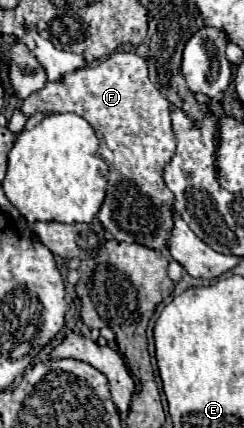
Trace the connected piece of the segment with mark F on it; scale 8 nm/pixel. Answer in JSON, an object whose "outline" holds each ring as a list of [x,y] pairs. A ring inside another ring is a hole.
{"outline":[[[117,51],[107,61],[95,67],[87,67],[87,69],[65,75],[61,83],[49,81],[41,91],[33,93],[31,97],[23,101],[21,113],[27,117],[35,113],[43,113],[43,115],[77,113],[85,121],[89,121],[89,125],[97,133],[97,139],[101,141],[99,155],[103,157],[103,161],[109,165],[109,171],[111,171],[107,195],[105,195],[105,201],[101,205],[97,219],[101,221],[105,231],[109,231],[117,241],[139,243],[155,251],[167,251],[169,235],[173,231],[175,207],[173,207],[173,193],[167,189],[163,181],[163,167],[173,157],[177,139],[175,139],[175,131],[171,125],[171,105],[159,93],[159,89],[149,81],[145,57],[137,55],[135,51]]]}

